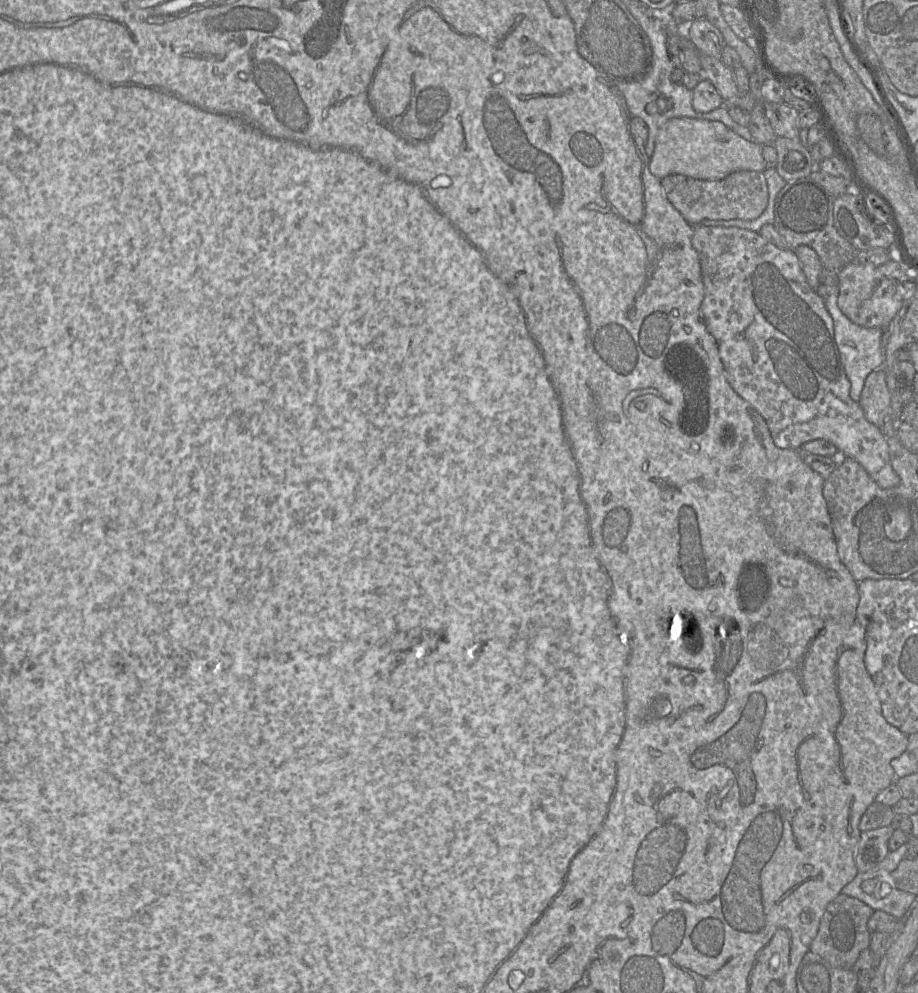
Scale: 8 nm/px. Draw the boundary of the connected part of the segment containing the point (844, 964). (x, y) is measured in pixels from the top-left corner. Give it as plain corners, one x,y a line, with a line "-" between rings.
840,893
828,904
809,950
834,967
851,969
860,953
869,948
871,932
867,924
873,912
871,907
857,898

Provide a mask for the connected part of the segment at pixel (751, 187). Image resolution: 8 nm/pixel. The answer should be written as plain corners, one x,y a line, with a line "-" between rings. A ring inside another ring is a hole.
737,171
721,180
672,174
660,182
668,200
690,225
702,225
703,220
754,220
768,204
768,186
762,171

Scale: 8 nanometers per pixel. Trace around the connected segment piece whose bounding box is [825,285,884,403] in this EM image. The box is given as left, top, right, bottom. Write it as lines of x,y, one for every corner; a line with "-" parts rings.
838,285
833,286
825,299
825,305
834,323
834,337
840,353
845,373
850,381
850,397
855,402
860,401
861,392
866,377
874,370
882,368
882,337
884,328
862,327
849,320
837,304
839,295

